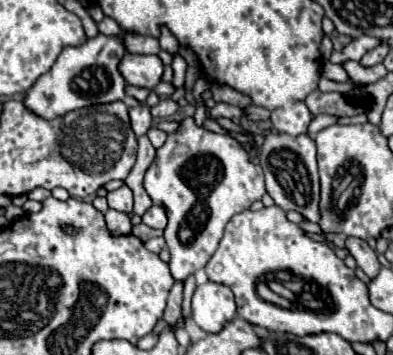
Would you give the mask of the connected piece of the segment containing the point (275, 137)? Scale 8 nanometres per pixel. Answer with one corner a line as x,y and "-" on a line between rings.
272,130
262,132
262,150
258,162
266,176
266,192
282,210
296,210
308,222
320,222
320,178
316,166
316,144
310,136
290,136

